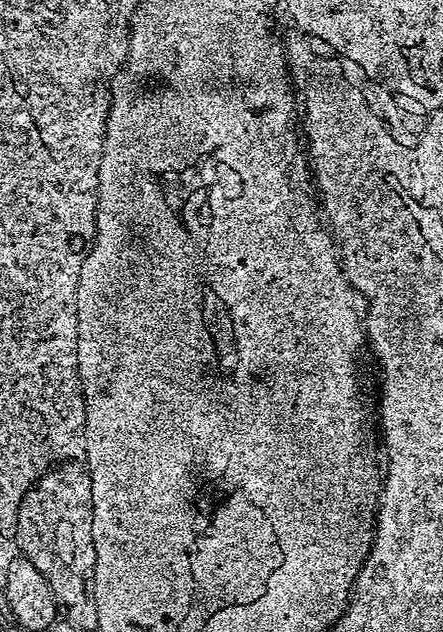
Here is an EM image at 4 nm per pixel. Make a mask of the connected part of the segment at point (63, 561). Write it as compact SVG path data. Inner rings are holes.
M62 463L43 474L31 488L33 505L21 505L17 516L17 545L20 556L38 568L51 587L56 607L65 605L57 593L73 593L73 589L91 589L95 565L93 540L93 500L88 475L73 481L73 468ZM49 497L49 505L41 505Z

